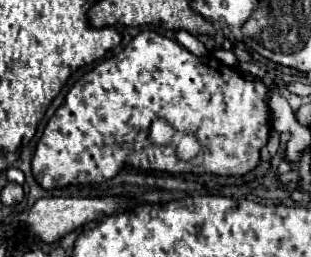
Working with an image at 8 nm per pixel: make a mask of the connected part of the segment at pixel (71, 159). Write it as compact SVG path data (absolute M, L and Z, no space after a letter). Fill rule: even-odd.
M141 31L131 43L115 57L99 63L89 73L85 73L67 93L63 105L49 119L35 155L33 155L33 175L43 189L55 189L57 181L63 179L63 169L85 169L85 153L91 153L91 169L105 169L105 181L113 179L123 167L133 165L141 171L167 171L167 173L213 173L213 175L235 175L241 177L253 171L259 163L259 151L267 145L271 131L271 111L267 105L269 89L261 79L247 79L241 71L231 69L213 55L197 57L183 45L155 33ZM157 117L167 119L175 129L193 133L203 145L205 155L199 165L185 163L175 155L173 145L155 145L149 139L149 125Z

